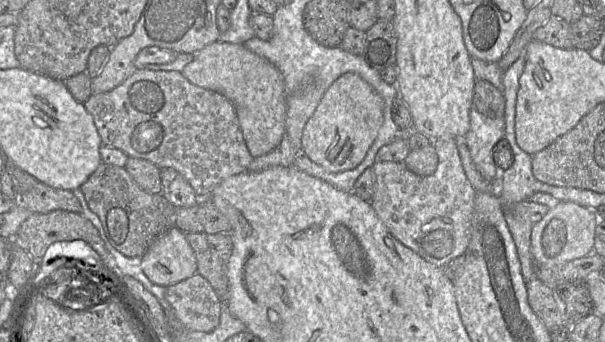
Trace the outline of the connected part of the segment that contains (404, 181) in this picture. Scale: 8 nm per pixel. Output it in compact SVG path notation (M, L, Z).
M463 139L434 140L438 165L429 176L417 175L399 162L376 161L371 167L375 174L375 193L370 204L378 217L399 242L437 267L463 255L470 241L477 192L461 164L457 150L460 140Z

